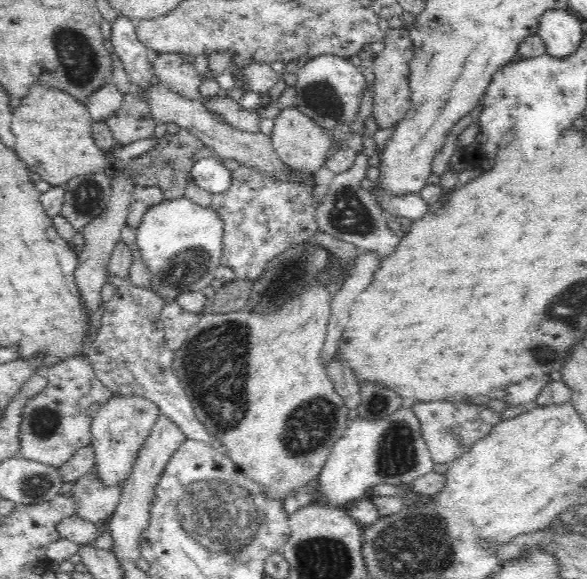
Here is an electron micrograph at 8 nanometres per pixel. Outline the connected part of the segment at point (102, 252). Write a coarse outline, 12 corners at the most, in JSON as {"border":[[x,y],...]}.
{"border":[[120,170],[101,215],[83,227],[77,285],[89,310],[103,304],[108,263],[136,185]]}

